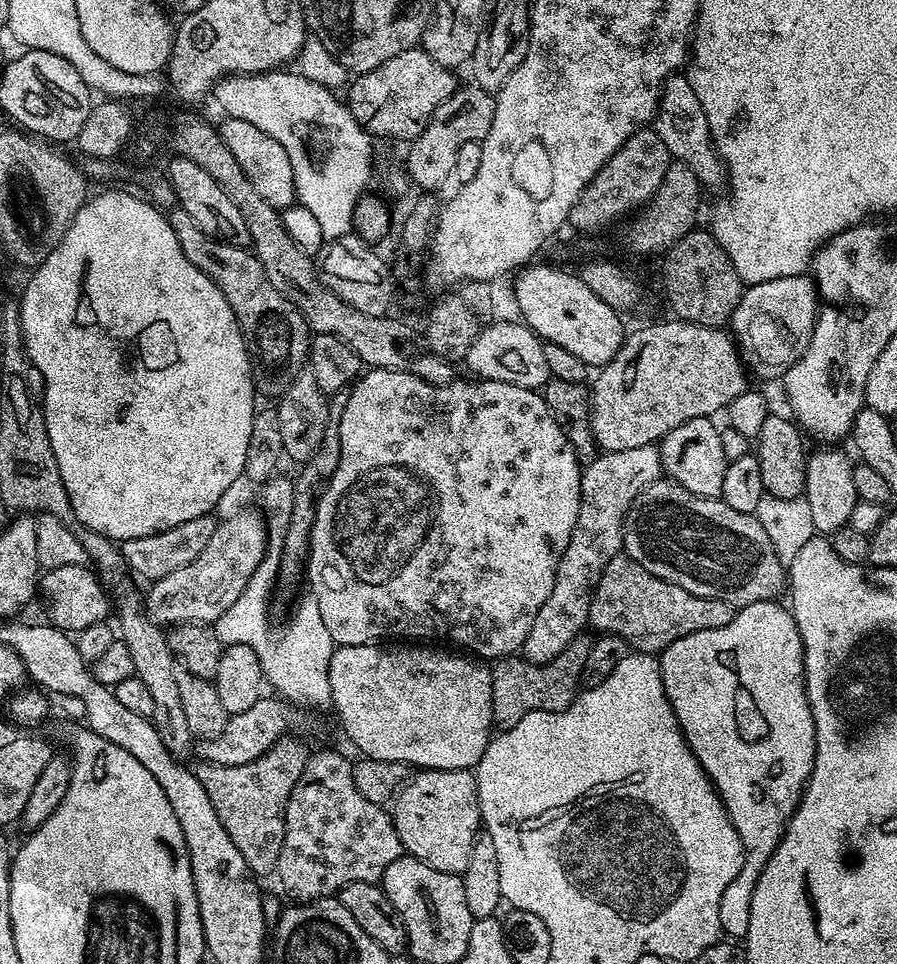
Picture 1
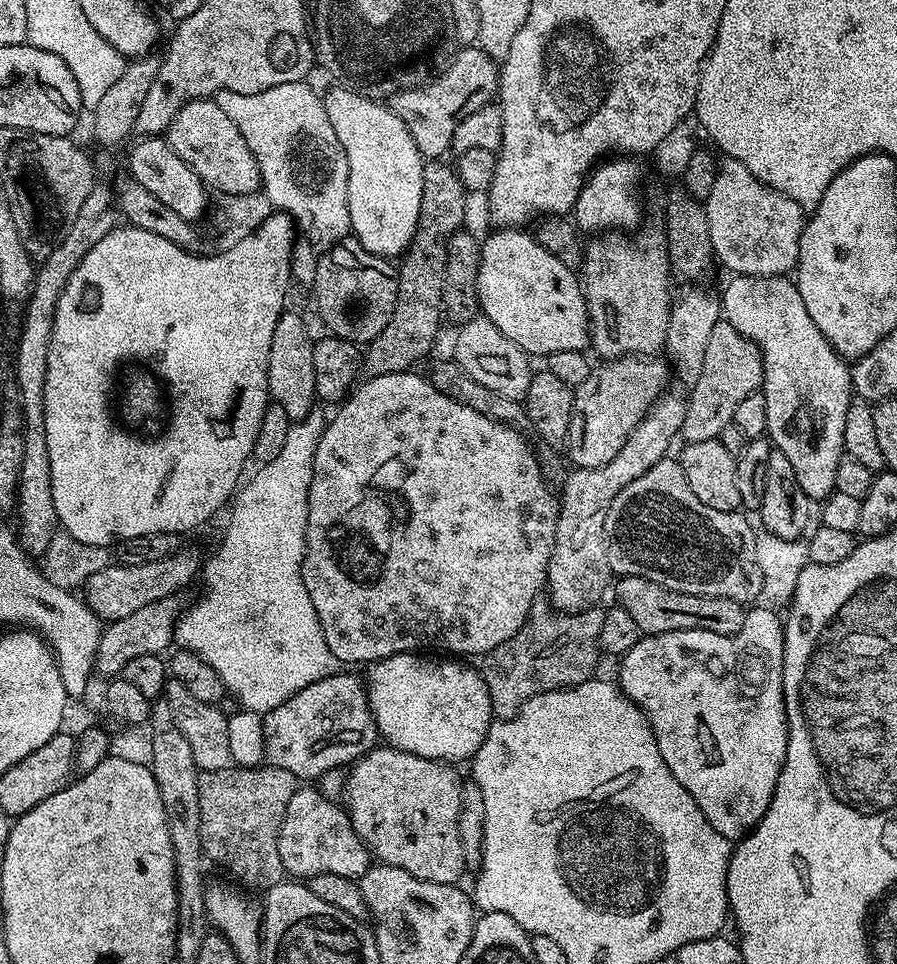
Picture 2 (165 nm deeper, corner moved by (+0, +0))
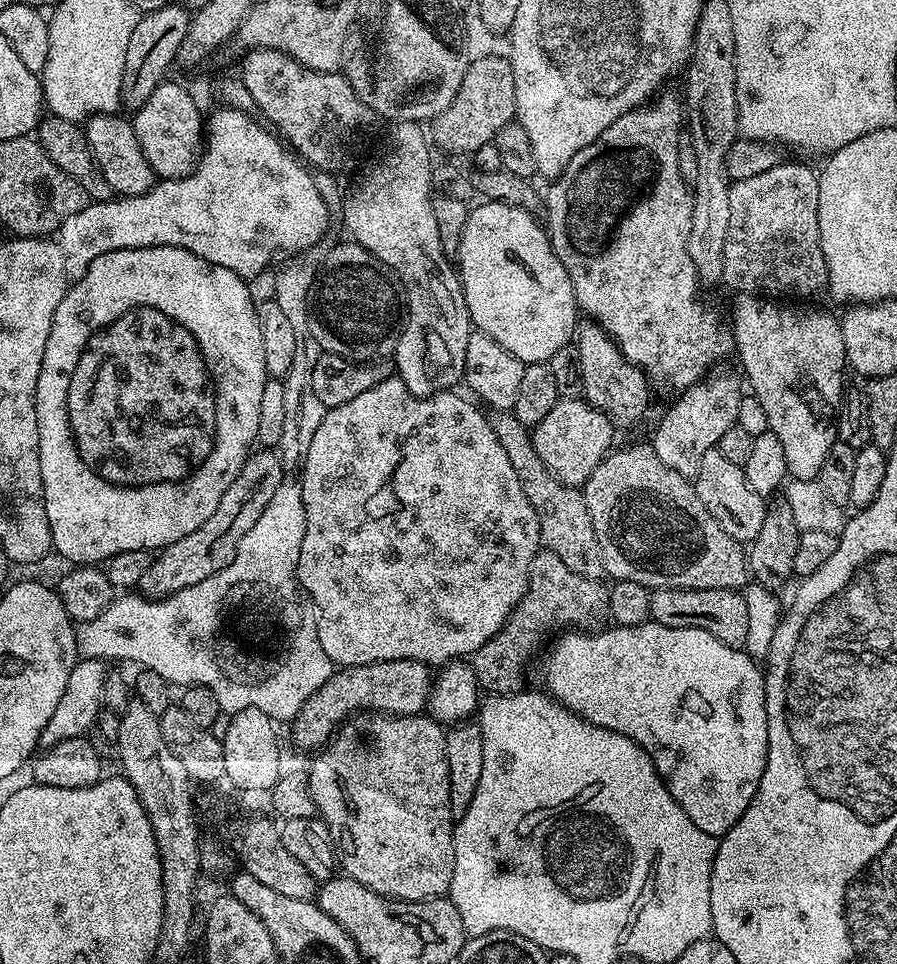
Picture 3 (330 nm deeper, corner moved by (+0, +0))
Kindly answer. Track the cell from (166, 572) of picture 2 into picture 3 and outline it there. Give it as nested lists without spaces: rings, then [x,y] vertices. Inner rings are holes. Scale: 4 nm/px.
[[[256,450],[249,455],[248,461],[238,470],[238,478],[230,482],[230,490],[222,494],[222,502],[218,502],[218,510],[194,530],[194,534],[186,534],[186,538],[178,538],[170,546],[166,546],[153,559],[150,570],[142,574],[139,591],[150,600],[164,600],[178,590],[186,590],[186,586],[194,586],[210,578],[210,574],[218,574],[234,558],[238,550],[238,542],[246,538],[250,526],[262,518],[262,510],[270,506],[270,498],[274,498],[274,490],[285,478],[284,463],[272,450]]]

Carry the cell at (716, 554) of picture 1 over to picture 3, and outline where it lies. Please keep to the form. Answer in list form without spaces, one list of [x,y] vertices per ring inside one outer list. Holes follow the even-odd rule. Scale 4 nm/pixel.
[[[651,443],[636,444],[633,448],[609,451],[604,461],[582,485],[586,510],[598,538],[604,571],[613,581],[638,582],[646,589],[701,588],[702,590],[743,589],[749,583],[748,558],[742,546],[702,506],[695,483],[689,477],[670,470],[658,458]]]

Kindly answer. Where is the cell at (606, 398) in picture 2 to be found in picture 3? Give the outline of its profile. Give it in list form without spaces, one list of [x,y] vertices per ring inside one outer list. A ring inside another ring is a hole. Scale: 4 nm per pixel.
[[[583,398],[557,400],[554,410],[550,410],[550,414],[546,414],[546,418],[531,429],[532,445],[534,450],[538,450],[538,458],[546,462],[560,481],[573,486],[585,484],[593,470],[604,461],[613,447],[612,432],[612,421]]]

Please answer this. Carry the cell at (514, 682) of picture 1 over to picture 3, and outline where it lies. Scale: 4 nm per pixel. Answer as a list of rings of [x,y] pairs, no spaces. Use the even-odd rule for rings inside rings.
[[[547,550],[537,552],[534,562],[530,562],[528,588],[524,591],[524,597],[518,606],[514,606],[502,630],[470,657],[477,685],[493,696],[508,696],[512,692],[519,692],[525,687],[524,667],[547,632],[555,633],[565,626],[576,630],[603,629],[609,614],[608,588],[602,585],[600,580],[574,574],[574,570],[570,570],[570,566],[566,566],[558,554]]]

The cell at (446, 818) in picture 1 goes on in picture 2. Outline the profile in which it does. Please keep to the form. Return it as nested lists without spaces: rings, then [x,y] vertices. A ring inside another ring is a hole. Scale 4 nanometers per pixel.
[[[377,746],[365,756],[360,757],[351,765],[348,772],[348,786],[346,789],[346,811],[357,834],[362,842],[370,849],[371,855],[381,864],[389,864],[398,870],[406,870],[406,874],[414,874],[414,878],[422,878],[426,882],[438,882],[439,884],[456,884],[459,876],[466,872],[464,859],[462,858],[462,842],[458,838],[458,810],[460,809],[460,785],[462,776],[455,772],[451,763],[442,760],[431,760],[415,756],[409,752],[403,752],[397,748]]]

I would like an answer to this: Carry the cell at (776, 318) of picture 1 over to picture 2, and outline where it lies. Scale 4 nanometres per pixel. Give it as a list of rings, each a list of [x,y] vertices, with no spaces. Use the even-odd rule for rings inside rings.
[[[721,318],[710,330],[710,338],[706,341],[706,358],[702,362],[702,374],[698,374],[694,387],[691,389],[692,397],[687,397],[686,418],[680,427],[680,436],[689,444],[694,442],[706,442],[720,437],[726,425],[732,422],[734,410],[754,391],[757,391],[764,383],[764,358],[760,349],[752,340],[747,340],[734,326],[730,326],[727,320]]]

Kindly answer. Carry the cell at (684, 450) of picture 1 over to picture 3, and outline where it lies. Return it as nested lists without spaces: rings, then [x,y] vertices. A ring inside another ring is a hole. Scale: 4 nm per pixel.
[[[713,450],[702,454],[694,483],[702,506],[710,510],[710,514],[719,522],[722,530],[730,534],[730,538],[737,540],[741,546],[758,538],[758,530],[762,530],[762,521],[766,519],[768,504],[765,497],[758,495],[750,482],[746,482],[743,468],[734,466],[734,462],[729,462],[721,452]]]

